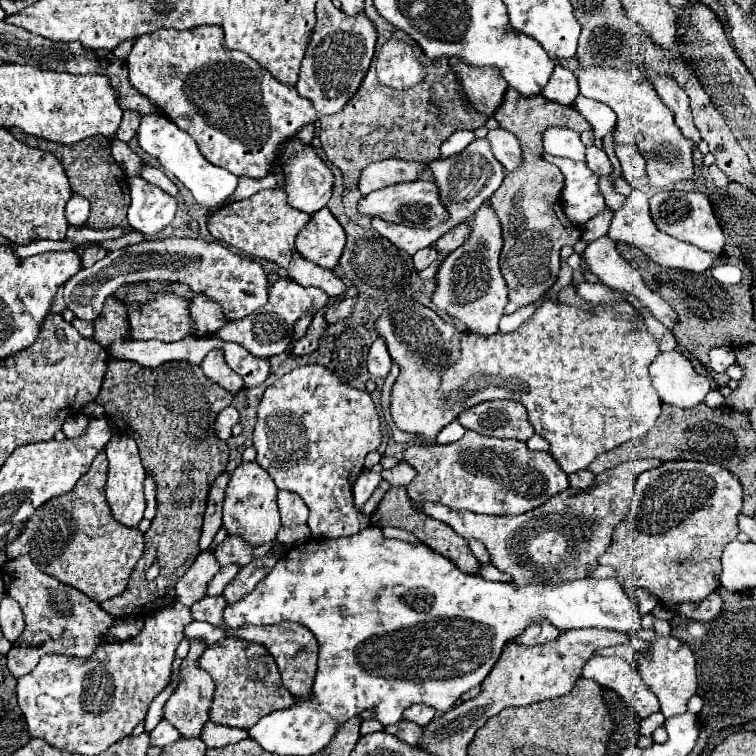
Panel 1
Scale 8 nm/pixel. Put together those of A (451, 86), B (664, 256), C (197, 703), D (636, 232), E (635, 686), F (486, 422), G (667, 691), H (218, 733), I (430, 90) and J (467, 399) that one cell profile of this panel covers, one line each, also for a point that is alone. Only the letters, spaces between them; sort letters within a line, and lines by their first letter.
A I
B D
C
E
F
G
H
J

